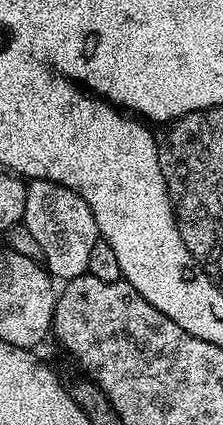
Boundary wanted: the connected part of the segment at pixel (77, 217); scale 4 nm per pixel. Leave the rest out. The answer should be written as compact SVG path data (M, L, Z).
M34 179L27 184L26 209L23 224L42 245L43 266L56 281L67 281L88 274L90 253L94 249L100 230L90 213L90 205L78 193L66 189L49 179Z

